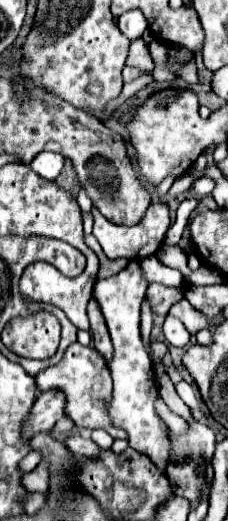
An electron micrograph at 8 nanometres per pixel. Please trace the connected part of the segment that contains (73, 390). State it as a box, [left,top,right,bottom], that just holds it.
[36,342,128,440]

